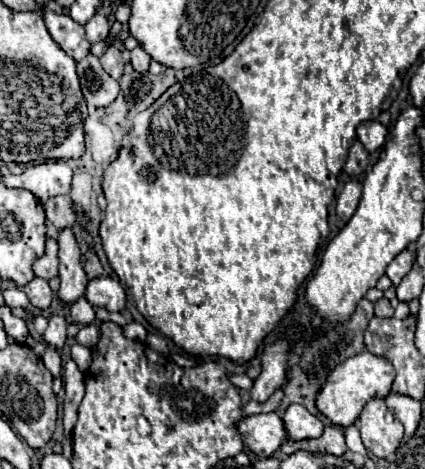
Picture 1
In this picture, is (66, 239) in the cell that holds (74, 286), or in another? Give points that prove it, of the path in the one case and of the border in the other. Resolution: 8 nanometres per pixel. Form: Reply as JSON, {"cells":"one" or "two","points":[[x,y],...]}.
{"cells":"one","points":[[78,277]]}

